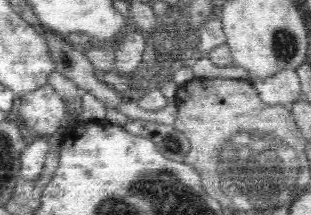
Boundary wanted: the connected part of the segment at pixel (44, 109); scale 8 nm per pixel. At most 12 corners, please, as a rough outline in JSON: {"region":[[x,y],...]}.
{"region":[[47,84],[20,100],[19,116],[35,135],[62,131],[68,110]]}

